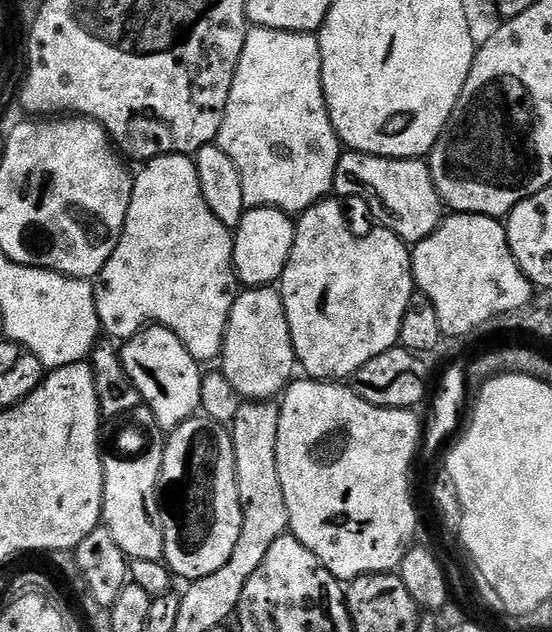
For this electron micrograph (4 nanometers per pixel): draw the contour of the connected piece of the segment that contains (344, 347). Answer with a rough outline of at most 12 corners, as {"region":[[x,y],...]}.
{"region":[[299,213],[278,281],[299,367],[347,381],[400,344],[409,245]]}

